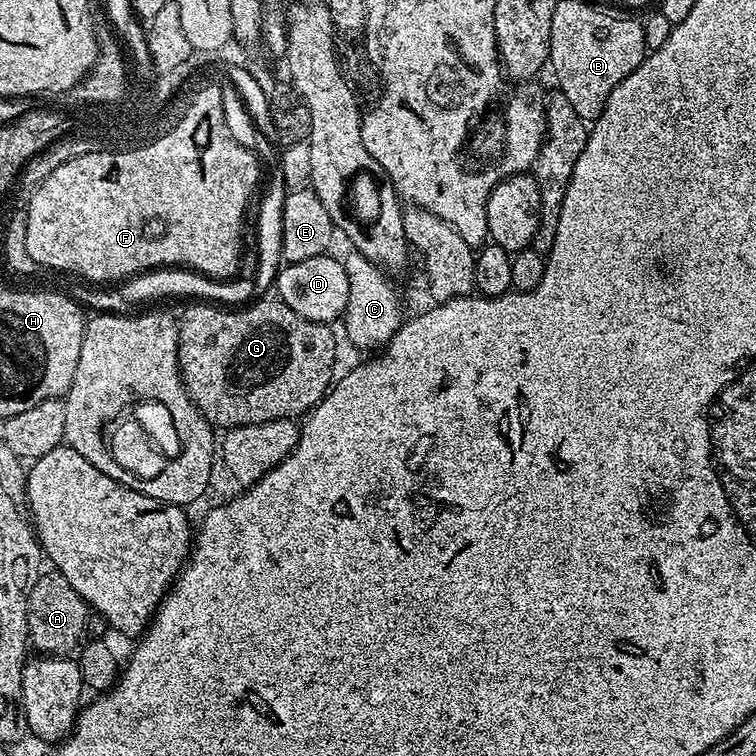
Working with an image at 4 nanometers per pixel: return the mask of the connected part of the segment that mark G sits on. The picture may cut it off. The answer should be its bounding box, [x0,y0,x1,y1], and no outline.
[179,298,336,429]

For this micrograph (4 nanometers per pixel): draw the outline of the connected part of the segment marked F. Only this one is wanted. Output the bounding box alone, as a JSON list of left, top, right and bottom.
[26,85,256,282]

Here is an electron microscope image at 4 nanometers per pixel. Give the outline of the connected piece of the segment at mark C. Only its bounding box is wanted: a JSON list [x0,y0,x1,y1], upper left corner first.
[342,251,402,350]

